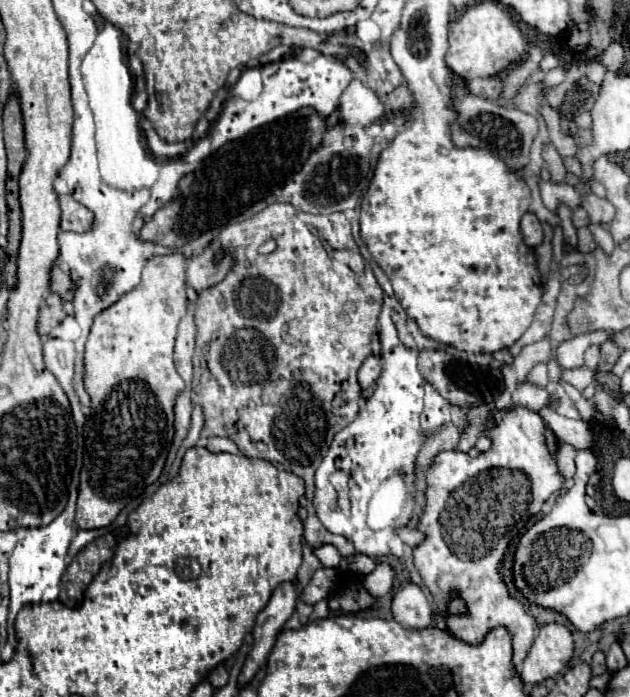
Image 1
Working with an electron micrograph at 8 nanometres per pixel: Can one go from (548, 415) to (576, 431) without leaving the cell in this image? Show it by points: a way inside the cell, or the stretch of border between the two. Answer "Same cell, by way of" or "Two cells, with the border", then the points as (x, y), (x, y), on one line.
Same cell, by way of (562, 429)

